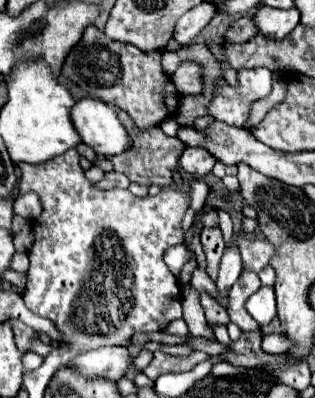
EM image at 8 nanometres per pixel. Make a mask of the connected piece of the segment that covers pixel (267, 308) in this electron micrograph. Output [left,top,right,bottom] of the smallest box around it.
[246,286,276,324]

